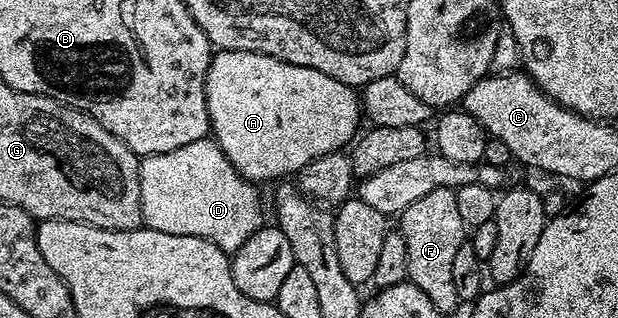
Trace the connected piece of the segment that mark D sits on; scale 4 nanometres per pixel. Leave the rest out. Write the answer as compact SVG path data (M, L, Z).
M206 137L171 153L147 155L140 164L141 218L152 231L203 237L232 253L263 226L258 188L233 168L216 139Z

